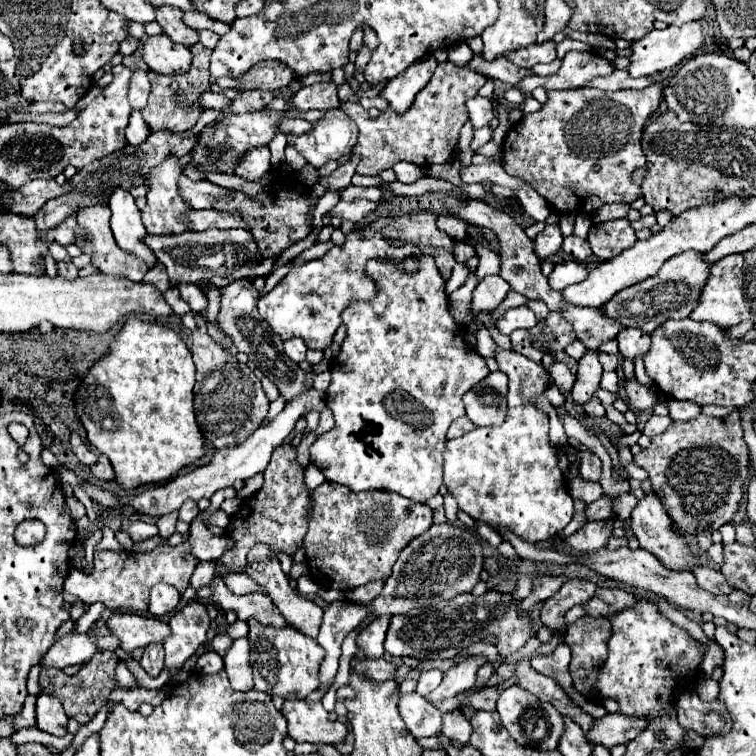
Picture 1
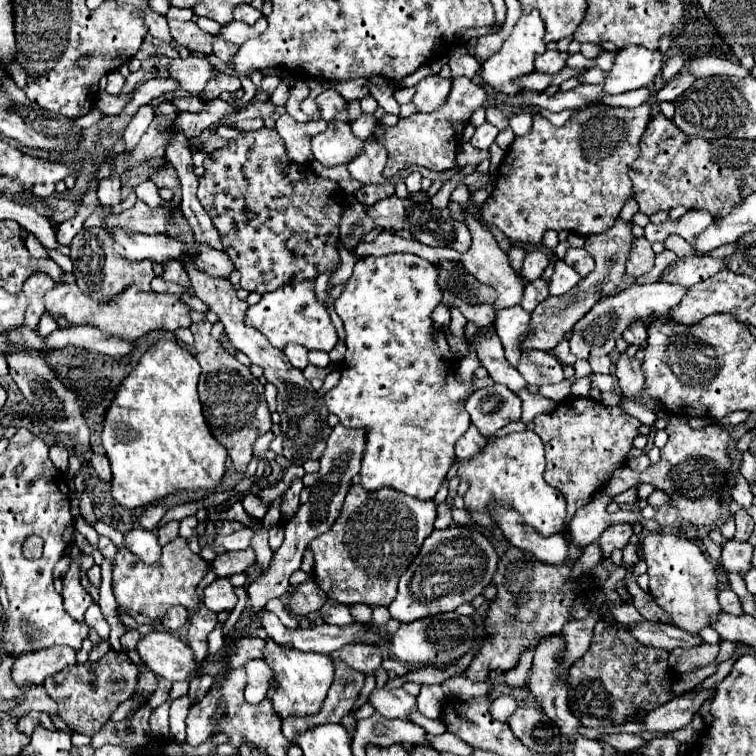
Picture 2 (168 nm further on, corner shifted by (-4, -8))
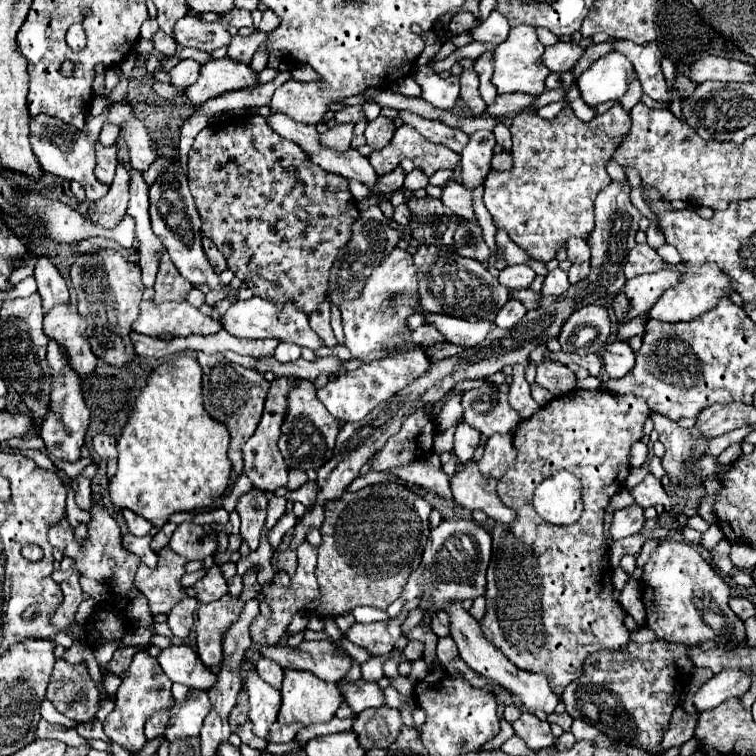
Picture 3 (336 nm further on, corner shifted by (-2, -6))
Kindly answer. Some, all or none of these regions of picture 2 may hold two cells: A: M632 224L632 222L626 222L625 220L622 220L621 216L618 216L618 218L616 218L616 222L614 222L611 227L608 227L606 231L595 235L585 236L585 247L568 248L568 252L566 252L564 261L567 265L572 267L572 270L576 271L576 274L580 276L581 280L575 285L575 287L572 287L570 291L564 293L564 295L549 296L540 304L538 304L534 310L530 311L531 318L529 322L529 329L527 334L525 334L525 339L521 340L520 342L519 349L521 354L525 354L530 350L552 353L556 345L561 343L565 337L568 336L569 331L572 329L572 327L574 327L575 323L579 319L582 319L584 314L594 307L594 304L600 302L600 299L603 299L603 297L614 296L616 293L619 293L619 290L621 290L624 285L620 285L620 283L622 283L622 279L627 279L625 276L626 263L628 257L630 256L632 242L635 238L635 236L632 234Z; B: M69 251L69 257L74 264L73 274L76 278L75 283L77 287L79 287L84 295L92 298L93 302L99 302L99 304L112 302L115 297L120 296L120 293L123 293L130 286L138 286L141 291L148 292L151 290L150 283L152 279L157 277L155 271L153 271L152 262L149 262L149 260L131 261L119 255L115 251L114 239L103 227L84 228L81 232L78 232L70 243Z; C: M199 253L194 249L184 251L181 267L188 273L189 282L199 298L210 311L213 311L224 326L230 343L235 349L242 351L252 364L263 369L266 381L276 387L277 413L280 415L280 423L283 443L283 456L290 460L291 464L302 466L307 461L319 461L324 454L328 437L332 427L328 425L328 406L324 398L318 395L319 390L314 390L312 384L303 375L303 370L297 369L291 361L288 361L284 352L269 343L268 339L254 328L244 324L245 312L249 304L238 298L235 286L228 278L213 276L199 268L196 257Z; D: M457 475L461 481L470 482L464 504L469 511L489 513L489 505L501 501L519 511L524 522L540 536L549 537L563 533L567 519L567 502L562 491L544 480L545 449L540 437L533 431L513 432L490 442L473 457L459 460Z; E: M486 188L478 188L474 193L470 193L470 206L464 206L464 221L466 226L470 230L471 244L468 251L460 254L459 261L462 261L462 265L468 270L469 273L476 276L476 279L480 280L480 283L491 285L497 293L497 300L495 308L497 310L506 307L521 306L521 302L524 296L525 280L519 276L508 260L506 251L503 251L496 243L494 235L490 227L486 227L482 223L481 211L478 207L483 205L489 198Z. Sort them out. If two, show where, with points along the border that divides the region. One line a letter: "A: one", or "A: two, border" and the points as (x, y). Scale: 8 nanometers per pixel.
A: two, border (582, 248), (593, 259), (594, 268), (581, 278)
B: one
C: one
D: one
E: one

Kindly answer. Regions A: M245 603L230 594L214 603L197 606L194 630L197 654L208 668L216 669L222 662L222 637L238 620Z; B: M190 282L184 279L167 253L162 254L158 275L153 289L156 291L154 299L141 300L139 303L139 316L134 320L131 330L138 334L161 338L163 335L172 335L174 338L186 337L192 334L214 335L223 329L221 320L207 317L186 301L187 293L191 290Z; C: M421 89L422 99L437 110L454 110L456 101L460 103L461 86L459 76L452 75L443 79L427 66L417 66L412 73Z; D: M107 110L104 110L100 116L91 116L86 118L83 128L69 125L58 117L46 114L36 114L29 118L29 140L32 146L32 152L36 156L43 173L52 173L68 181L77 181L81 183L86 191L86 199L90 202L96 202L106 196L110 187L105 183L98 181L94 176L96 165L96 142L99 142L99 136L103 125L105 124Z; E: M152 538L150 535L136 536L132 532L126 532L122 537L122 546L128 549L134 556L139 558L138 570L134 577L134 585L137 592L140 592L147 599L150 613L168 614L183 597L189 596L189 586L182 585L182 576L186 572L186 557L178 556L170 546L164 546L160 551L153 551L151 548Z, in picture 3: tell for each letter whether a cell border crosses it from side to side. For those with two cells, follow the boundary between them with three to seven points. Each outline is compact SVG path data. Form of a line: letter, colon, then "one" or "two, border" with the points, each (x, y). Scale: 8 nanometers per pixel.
A: one
B: two, border (185, 300), (169, 300), (153, 301)
C: one
D: one
E: two, border (157, 552), (155, 567), (147, 566), (141, 561), (139, 562)

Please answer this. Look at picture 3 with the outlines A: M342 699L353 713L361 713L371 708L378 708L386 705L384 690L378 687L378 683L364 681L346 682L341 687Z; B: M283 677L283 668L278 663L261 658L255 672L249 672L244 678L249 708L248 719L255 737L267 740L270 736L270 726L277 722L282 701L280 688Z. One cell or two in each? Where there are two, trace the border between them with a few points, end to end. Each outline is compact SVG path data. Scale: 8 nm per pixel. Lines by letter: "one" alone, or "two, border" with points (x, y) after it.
A: one
B: two, border (255, 672), (267, 683), (279, 690)

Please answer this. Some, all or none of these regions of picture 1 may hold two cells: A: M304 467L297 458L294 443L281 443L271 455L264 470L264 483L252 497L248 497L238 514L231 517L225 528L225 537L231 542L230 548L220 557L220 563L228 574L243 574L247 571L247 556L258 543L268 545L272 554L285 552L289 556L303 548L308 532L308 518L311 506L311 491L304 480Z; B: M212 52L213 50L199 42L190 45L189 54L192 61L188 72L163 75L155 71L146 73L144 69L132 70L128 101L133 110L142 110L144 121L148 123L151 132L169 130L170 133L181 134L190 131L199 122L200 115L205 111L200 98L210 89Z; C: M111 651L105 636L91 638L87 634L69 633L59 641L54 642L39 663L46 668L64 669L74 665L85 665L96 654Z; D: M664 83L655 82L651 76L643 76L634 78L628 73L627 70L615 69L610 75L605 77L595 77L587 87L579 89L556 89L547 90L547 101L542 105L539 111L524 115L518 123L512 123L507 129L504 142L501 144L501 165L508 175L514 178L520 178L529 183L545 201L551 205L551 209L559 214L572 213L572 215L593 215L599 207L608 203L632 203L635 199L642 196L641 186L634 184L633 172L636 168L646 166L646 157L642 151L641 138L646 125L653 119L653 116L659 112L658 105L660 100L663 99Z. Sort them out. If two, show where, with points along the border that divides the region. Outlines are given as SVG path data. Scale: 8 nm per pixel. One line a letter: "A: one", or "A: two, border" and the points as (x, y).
A: one
B: two, border (149, 73), (150, 90), (143, 110)
C: one
D: two, border (655, 82), (643, 88), (621, 88), (616, 90), (604, 90), (590, 85), (587, 87)

